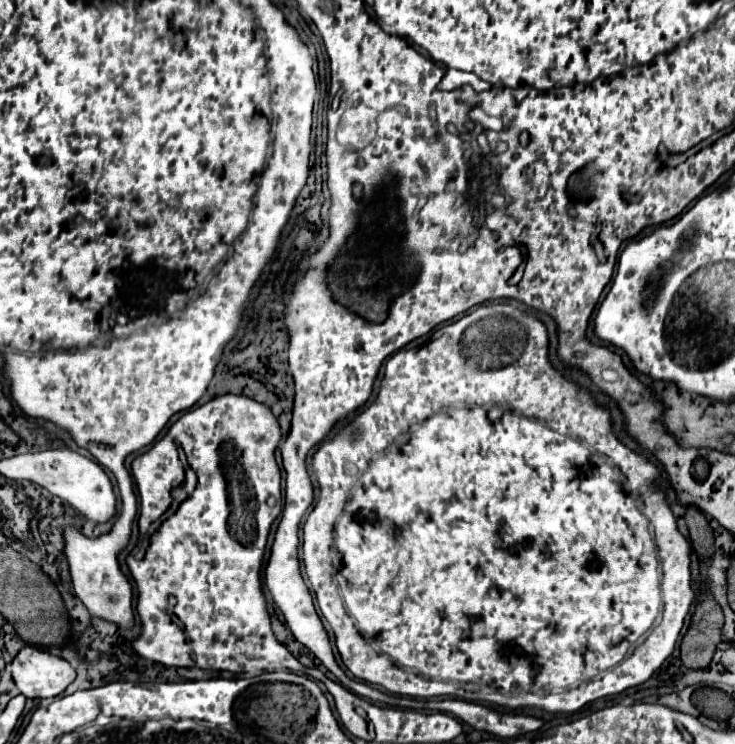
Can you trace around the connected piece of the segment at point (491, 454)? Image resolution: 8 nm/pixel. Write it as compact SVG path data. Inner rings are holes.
M486 305L454 323L444 325L444 333L458 333L462 349L454 349L454 345L438 345L436 335L422 347L400 349L394 353L386 363L386 377L382 379L376 401L358 417L354 417L340 433L336 433L334 439L324 441L312 457L312 467L320 485L320 497L303 525L302 561L318 607L334 629L342 663L354 678L380 685L390 693L422 699L452 695L466 701L486 701L510 709L538 707L550 713L572 713L594 699L614 695L644 683L674 651L678 633L684 625L684 617L696 597L690 587L690 545L678 531L676 519L666 499L654 485L660 475L656 465L624 447L612 431L610 415L592 401L588 391L580 391L572 381L564 379L564 375L560 375L550 365L548 333L536 317L512 305ZM530 361L538 369L536 385L534 377L530 377ZM470 375L474 375L474 393L468 389ZM554 429L568 429L568 435L556 433Z

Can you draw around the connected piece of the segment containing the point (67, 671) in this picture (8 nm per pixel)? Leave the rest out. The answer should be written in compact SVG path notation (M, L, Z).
M34 645L20 649L8 666L18 691L24 697L58 697L76 677L76 671L66 659Z

